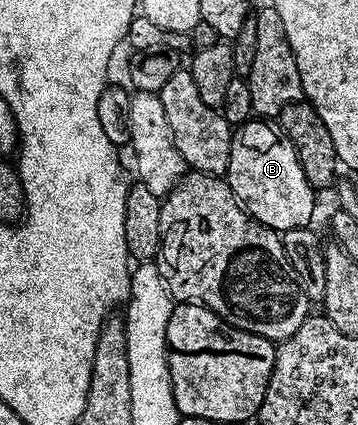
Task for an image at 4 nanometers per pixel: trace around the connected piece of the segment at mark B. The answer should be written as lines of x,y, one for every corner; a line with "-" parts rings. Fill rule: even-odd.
250,119
233,129
227,180
245,212
269,229
304,229
312,222
315,191
303,175
291,139
272,120

